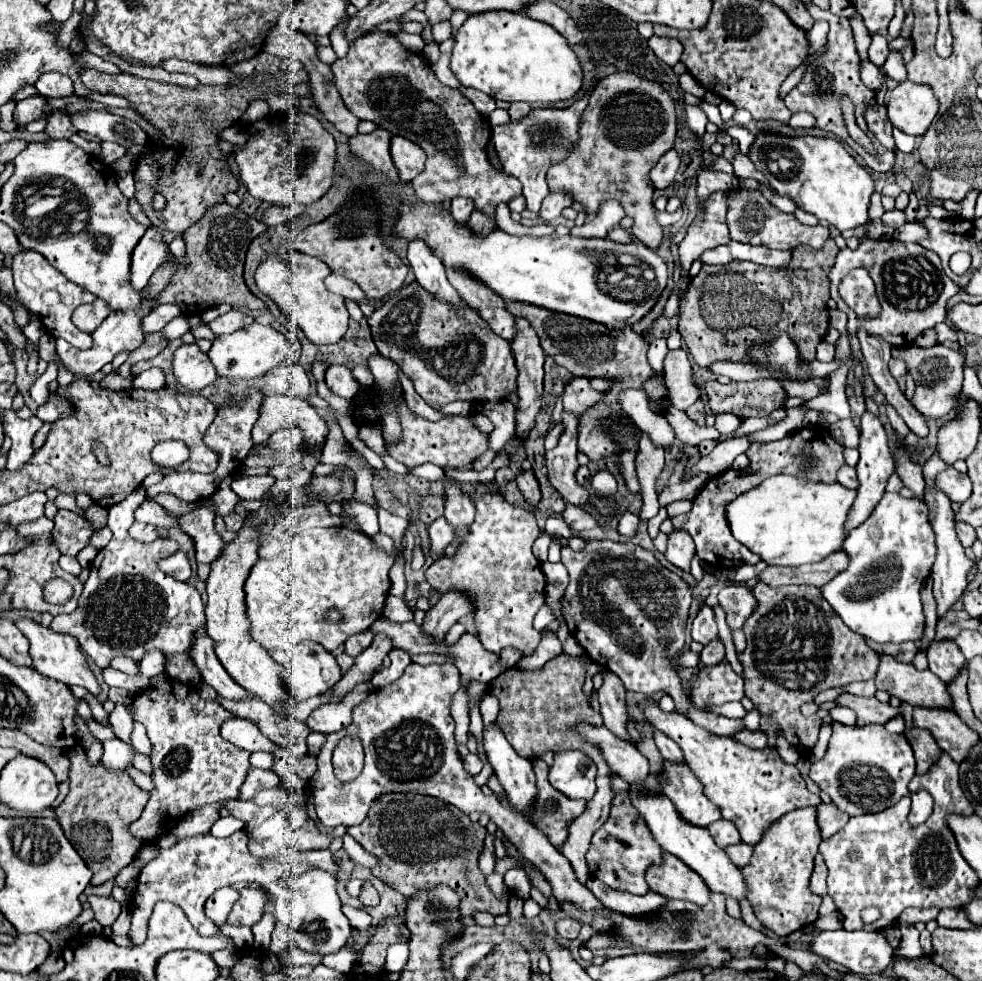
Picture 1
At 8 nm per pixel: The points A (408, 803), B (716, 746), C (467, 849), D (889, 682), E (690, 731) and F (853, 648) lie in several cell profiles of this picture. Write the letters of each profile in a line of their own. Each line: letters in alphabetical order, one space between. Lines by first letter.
A C
B E
D
F

